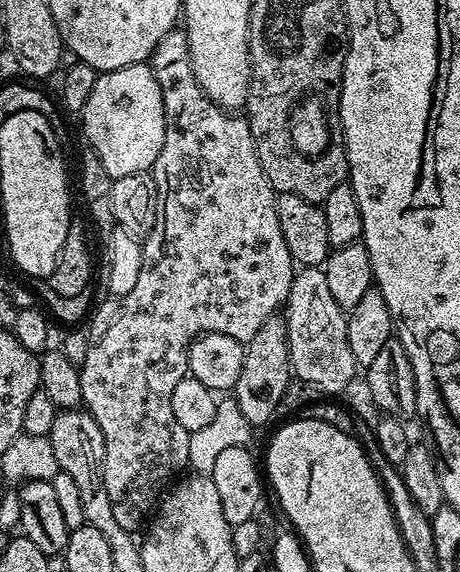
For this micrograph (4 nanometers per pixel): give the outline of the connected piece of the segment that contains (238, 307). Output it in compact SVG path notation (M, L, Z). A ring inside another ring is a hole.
M186 32L167 33L165 39L161 39L161 43L157 43L157 47L151 52L149 64L161 87L161 99L165 103L165 143L161 143L161 155L157 155L153 170L159 196L157 223L153 227L153 231L149 231L147 236L142 238L141 275L137 278L133 291L129 291L129 295L118 298L116 305L119 306L112 311L111 318L108 319L107 326L103 329L103 334L91 341L89 351L85 355L85 363L79 366L82 404L87 412L93 415L93 419L97 419L97 427L101 427L101 435L105 439L105 455L103 456L105 491L109 491L109 503L113 507L113 515L117 519L117 524L125 527L125 531L132 534L144 528L145 522L152 516L153 510L160 498L164 496L165 490L188 468L191 435L185 431L185 427L181 427L181 423L177 423L177 419L173 415L171 400L173 399L173 387L177 387L177 383L181 383L181 379L188 376L187 352L191 350L191 344L205 333L229 335L244 343L253 339L253 335L257 335L257 331L261 331L265 322L276 316L278 309L275 308L278 305L279 308L286 306L287 296L297 272L289 255L289 247L285 247L285 239L281 235L281 223L277 219L277 207L275 206L277 194L259 162L259 156L255 150L255 140L251 134L251 122L247 120L246 116L236 115L234 112L221 108L220 105L209 99L209 95L205 95L191 66Z

